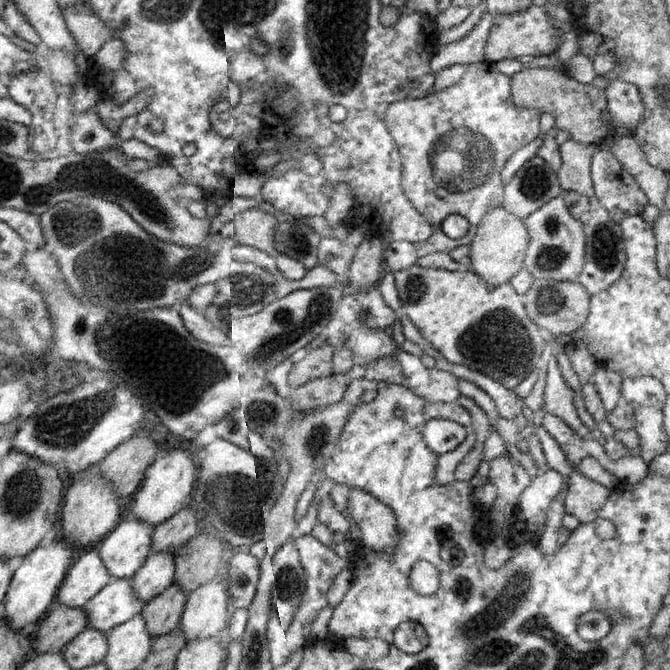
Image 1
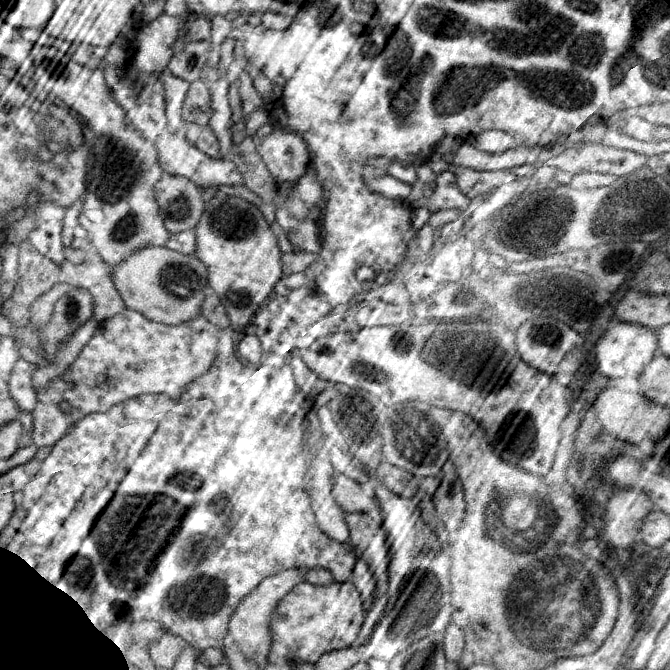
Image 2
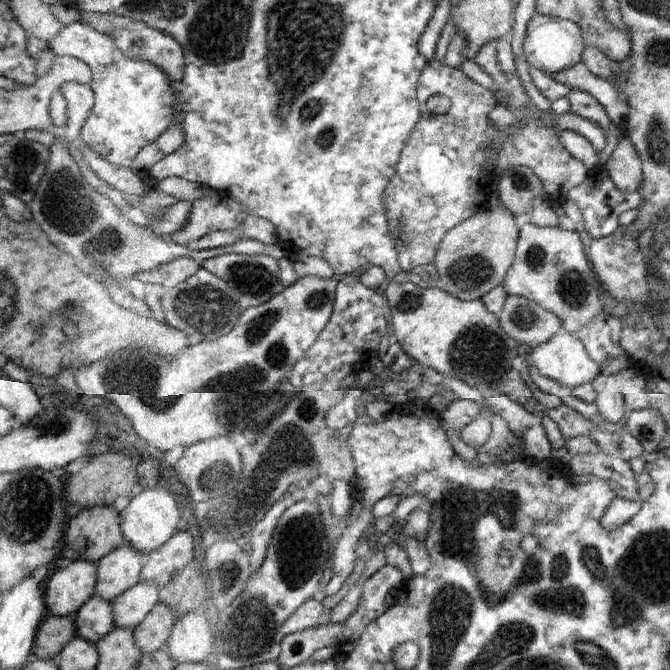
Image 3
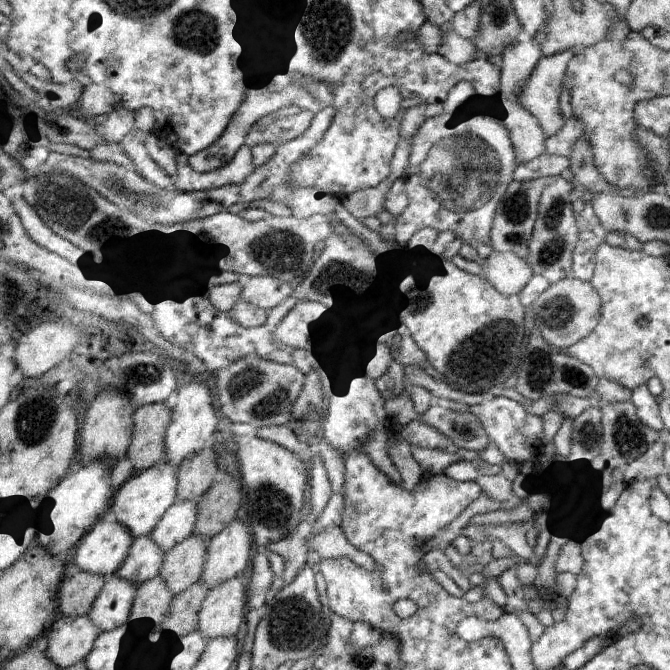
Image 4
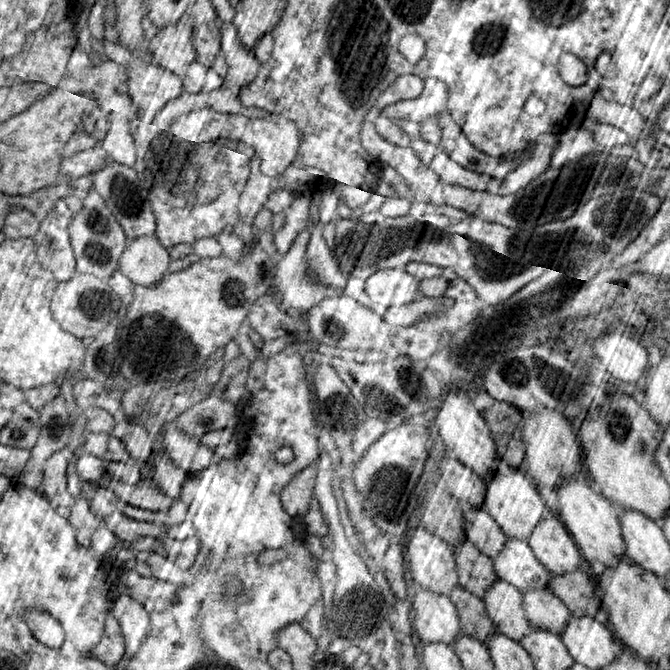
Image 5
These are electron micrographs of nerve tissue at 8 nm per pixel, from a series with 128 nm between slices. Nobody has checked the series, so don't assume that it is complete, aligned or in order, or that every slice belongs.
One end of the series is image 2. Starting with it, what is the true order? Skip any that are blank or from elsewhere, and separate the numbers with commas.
2, 3, 1, 5, 4

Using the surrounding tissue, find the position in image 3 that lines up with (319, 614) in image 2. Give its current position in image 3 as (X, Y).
(125, 120)

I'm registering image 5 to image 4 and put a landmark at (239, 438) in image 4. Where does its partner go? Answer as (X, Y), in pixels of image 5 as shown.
(410, 432)

